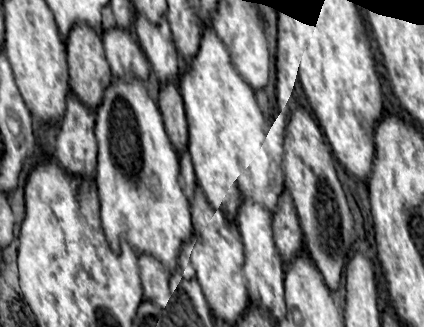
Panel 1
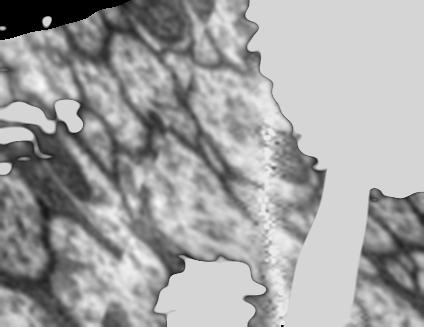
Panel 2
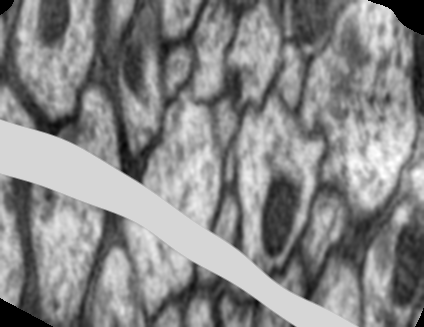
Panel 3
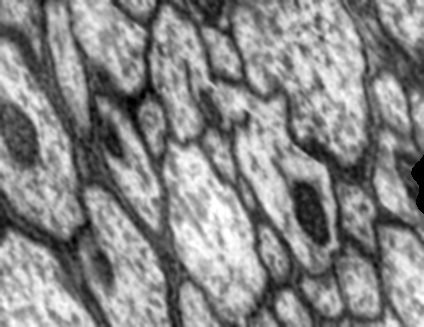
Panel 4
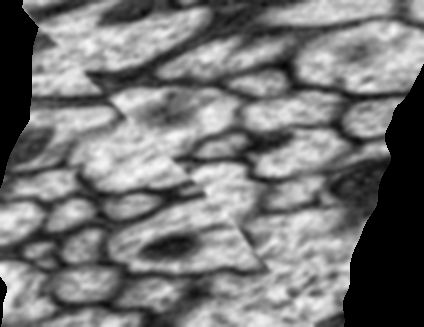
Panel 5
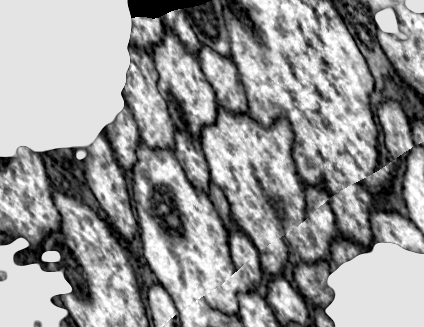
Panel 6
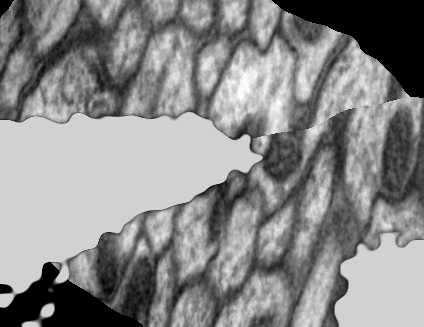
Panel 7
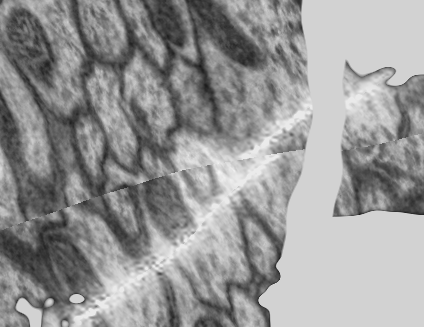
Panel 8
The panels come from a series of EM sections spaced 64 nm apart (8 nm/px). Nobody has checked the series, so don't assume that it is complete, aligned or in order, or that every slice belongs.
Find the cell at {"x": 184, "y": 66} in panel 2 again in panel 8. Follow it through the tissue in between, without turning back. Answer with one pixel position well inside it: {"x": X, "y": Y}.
{"x": 195, "y": 110}

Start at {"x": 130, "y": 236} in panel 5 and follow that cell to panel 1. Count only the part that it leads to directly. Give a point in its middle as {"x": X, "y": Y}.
{"x": 142, "y": 206}

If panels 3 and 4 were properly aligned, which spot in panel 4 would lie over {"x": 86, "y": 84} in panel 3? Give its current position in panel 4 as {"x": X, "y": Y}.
{"x": 80, "y": 182}

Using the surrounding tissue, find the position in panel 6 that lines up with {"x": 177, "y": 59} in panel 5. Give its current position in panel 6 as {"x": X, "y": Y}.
{"x": 112, "y": 213}

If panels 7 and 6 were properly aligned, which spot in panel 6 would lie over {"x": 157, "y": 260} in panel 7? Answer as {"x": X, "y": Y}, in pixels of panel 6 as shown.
{"x": 200, "y": 46}

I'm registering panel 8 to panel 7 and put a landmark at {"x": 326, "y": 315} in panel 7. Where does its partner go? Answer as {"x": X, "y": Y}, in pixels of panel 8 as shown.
{"x": 7, "y": 107}

